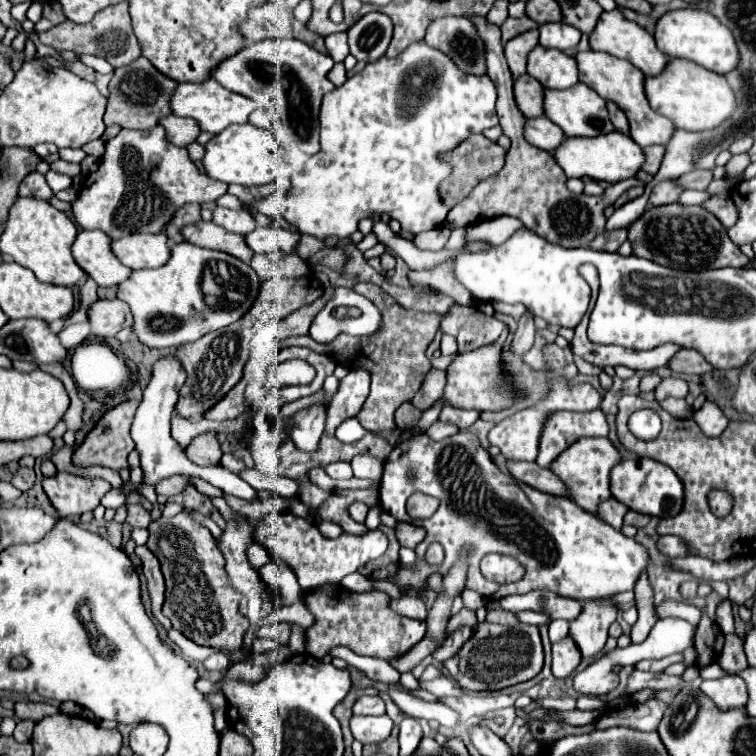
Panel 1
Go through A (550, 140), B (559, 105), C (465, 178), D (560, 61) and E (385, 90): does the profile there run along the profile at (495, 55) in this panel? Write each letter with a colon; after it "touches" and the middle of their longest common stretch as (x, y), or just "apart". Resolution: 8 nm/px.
A: touches (534, 144)
B: apart
C: touches (482, 180)
D: apart
E: touches (496, 97)

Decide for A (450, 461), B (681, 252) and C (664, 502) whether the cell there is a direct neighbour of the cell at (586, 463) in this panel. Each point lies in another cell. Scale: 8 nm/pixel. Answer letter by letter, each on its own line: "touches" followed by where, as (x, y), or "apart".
A: touches (581, 506)
B: apart
C: touches (609, 476)

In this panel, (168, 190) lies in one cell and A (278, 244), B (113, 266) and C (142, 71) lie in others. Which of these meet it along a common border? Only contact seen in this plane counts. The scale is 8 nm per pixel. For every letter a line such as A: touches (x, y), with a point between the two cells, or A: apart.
A: apart
B: touches (99, 230)
C: touches (139, 129)

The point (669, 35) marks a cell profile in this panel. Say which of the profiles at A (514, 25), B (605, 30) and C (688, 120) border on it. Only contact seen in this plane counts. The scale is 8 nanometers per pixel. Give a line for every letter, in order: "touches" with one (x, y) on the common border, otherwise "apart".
A: apart
B: touches (659, 47)
C: touches (698, 64)

